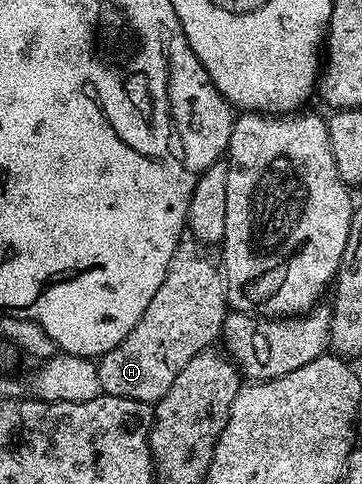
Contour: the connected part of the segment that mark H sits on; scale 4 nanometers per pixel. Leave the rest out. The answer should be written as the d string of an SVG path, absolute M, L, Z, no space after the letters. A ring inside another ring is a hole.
M182 240L177 246L171 264L167 264L167 276L159 284L159 292L147 304L147 312L139 316L139 324L127 332L127 336L111 352L102 354L97 362L97 384L104 393L120 398L130 398L156 404L175 384L175 376L183 372L187 360L191 360L199 351L214 345L218 341L221 326L225 322L227 303L225 301L225 279L220 265L208 258L206 247L196 240Z

